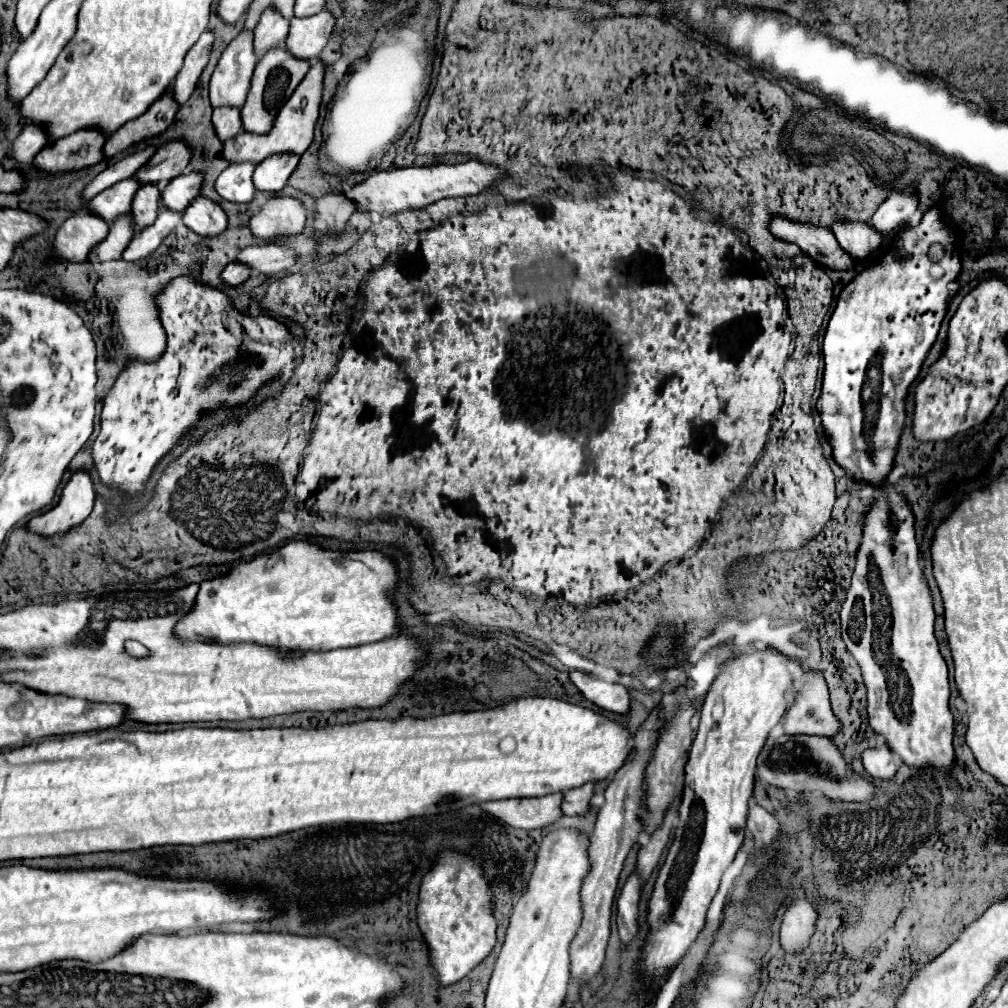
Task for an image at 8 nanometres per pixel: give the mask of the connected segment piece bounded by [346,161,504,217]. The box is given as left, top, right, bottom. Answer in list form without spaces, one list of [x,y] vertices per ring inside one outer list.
[[[466,161],[458,165],[436,165],[436,167],[408,167],[408,169],[374,173],[364,183],[348,189],[346,197],[356,205],[356,211],[378,213],[380,217],[390,217],[400,211],[424,209],[446,197],[476,195],[484,187],[492,185],[502,175],[504,171],[500,171],[498,167],[484,165],[478,161]]]

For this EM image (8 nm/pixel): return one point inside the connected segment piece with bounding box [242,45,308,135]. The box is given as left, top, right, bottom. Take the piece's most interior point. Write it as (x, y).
(277, 75)

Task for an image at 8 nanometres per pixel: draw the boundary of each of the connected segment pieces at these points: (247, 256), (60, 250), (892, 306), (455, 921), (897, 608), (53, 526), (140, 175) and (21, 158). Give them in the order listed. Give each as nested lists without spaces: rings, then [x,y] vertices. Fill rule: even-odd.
[[[264,243],[256,247],[246,247],[236,257],[236,263],[244,263],[254,273],[276,275],[286,267],[294,265],[296,255],[290,249],[282,249],[278,243]]]
[[[80,209],[56,231],[52,251],[62,261],[82,263],[88,259],[92,247],[106,239],[108,231],[110,227],[104,219],[88,213],[86,209]]]
[[[940,207],[930,209],[916,227],[904,227],[898,233],[894,245],[878,263],[864,269],[844,287],[826,327],[822,345],[824,379],[820,397],[816,401],[824,439],[832,445],[834,461],[848,475],[852,475],[854,481],[866,481],[876,491],[884,491],[894,465],[898,441],[906,421],[904,405],[908,389],[916,381],[946,315],[950,303],[946,285],[956,281],[960,275],[960,253],[956,241],[958,235],[944,219]]]
[[[440,851],[436,863],[424,873],[418,891],[418,929],[428,945],[430,967],[440,985],[452,985],[482,963],[496,945],[496,919],[492,917],[492,889],[482,863],[460,855],[460,851]]]
[[[888,487],[886,493],[874,495],[874,505],[868,513],[864,513],[862,541],[856,551],[856,567],[852,571],[852,583],[846,593],[846,601],[840,609],[840,619],[842,639],[860,665],[868,689],[870,727],[884,737],[884,741],[908,767],[936,767],[950,771],[954,767],[954,719],[948,709],[948,667],[934,637],[936,613],[932,607],[928,581],[922,573],[920,551],[914,535],[914,515],[906,503],[906,497],[896,487]]]
[[[84,469],[74,471],[62,489],[58,505],[32,517],[28,521],[28,529],[40,535],[54,535],[58,531],[70,529],[90,515],[94,499],[96,493],[90,473]]]
[[[172,141],[166,143],[164,147],[160,147],[144,167],[140,167],[140,171],[136,171],[134,179],[140,185],[152,183],[152,185],[164,185],[170,179],[182,175],[182,171],[188,165],[190,159],[190,151],[188,147],[184,147],[184,141]]]
[[[24,125],[22,133],[14,139],[10,147],[10,157],[18,163],[32,163],[36,153],[44,149],[46,145],[46,133],[40,129],[40,125]]]

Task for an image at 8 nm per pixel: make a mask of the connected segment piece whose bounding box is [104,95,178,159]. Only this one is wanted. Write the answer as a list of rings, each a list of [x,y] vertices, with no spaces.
[[[164,95],[144,115],[124,123],[116,133],[112,133],[106,139],[104,157],[110,159],[110,157],[118,155],[120,151],[124,151],[124,149],[128,149],[140,141],[146,141],[154,135],[164,133],[170,127],[176,111],[178,111],[176,101],[172,101],[170,95]]]

